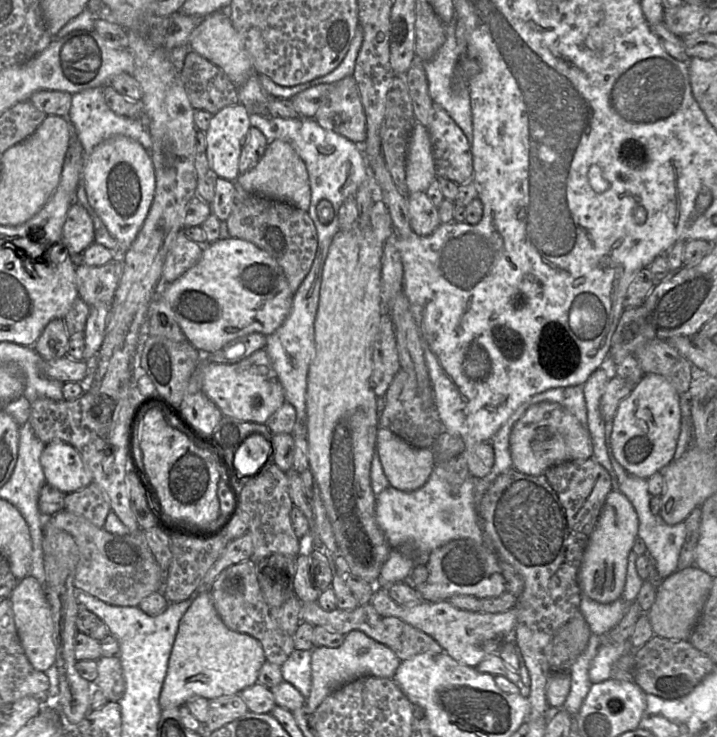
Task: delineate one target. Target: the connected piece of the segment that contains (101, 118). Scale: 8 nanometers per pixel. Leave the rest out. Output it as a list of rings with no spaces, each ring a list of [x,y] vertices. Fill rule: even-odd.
[[[100,86],[72,94],[71,108],[67,119],[74,128],[76,138],[81,143],[85,156],[99,143],[115,135],[127,136],[139,142],[147,151],[151,152],[152,140],[144,116],[128,118],[117,115],[106,105],[103,92],[104,87]]]

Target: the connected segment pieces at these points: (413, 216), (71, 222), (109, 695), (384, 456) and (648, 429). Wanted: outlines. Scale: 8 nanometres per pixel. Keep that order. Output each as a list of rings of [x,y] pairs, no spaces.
[[[425,192],[408,194],[407,203],[410,227],[414,234],[421,237],[429,236],[441,224],[438,208]]]
[[[77,202],[71,204],[62,229],[61,242],[69,255],[81,254],[94,243],[95,233],[91,217]]]
[[[118,655],[97,660],[98,676],[92,683],[109,701],[118,702],[125,692],[125,679]]]
[[[379,427],[375,446],[390,486],[404,492],[421,488],[435,466],[430,448],[416,448],[390,430]]]
[[[647,373],[620,402],[613,421],[605,422],[605,439],[610,453],[626,471],[648,479],[674,460],[682,427],[680,400],[669,380]]]

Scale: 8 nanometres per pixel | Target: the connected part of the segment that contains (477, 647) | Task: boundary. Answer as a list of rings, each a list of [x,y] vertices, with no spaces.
[[[377,587],[369,601],[385,617],[397,617],[414,628],[431,636],[445,653],[456,661],[476,667],[488,654],[497,653],[506,640],[513,640],[516,626],[515,606],[501,613],[472,612],[455,607],[449,601],[423,601],[413,606],[399,605],[392,600],[385,588]]]

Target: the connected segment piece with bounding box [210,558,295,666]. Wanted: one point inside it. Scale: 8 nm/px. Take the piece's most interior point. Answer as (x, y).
(236, 595)

